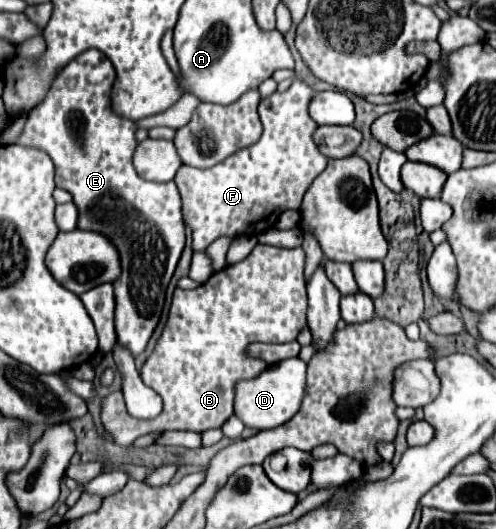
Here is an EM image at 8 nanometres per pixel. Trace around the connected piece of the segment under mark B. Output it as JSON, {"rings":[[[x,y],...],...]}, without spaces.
{"rings":[[[256,245],[252,253],[234,265],[216,271],[206,283],[198,289],[186,291],[176,289],[174,301],[170,307],[168,323],[162,331],[162,337],[156,343],[154,353],[146,359],[142,367],[142,381],[152,387],[164,399],[164,411],[152,419],[134,423],[124,409],[122,393],[112,393],[102,399],[102,423],[112,433],[114,441],[120,445],[130,445],[138,437],[152,431],[170,431],[170,429],[186,429],[186,431],[206,431],[214,427],[222,427],[228,417],[234,413],[234,387],[238,381],[258,377],[268,365],[258,359],[250,359],[246,355],[246,345],[254,341],[262,343],[288,343],[294,341],[300,329],[307,323],[306,312],[308,298],[306,279],[304,279],[304,249],[280,249],[270,245]]]}

